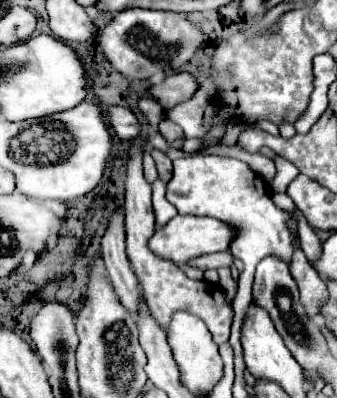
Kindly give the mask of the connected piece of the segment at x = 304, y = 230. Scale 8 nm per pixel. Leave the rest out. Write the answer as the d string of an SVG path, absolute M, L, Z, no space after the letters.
M295 207L295 219L297 219L297 231L299 231L299 237L301 237L301 249L307 257L307 261L317 263L317 257L319 257L319 251L321 251L321 239L317 237L315 229L307 223L307 219L303 219L303 213Z

